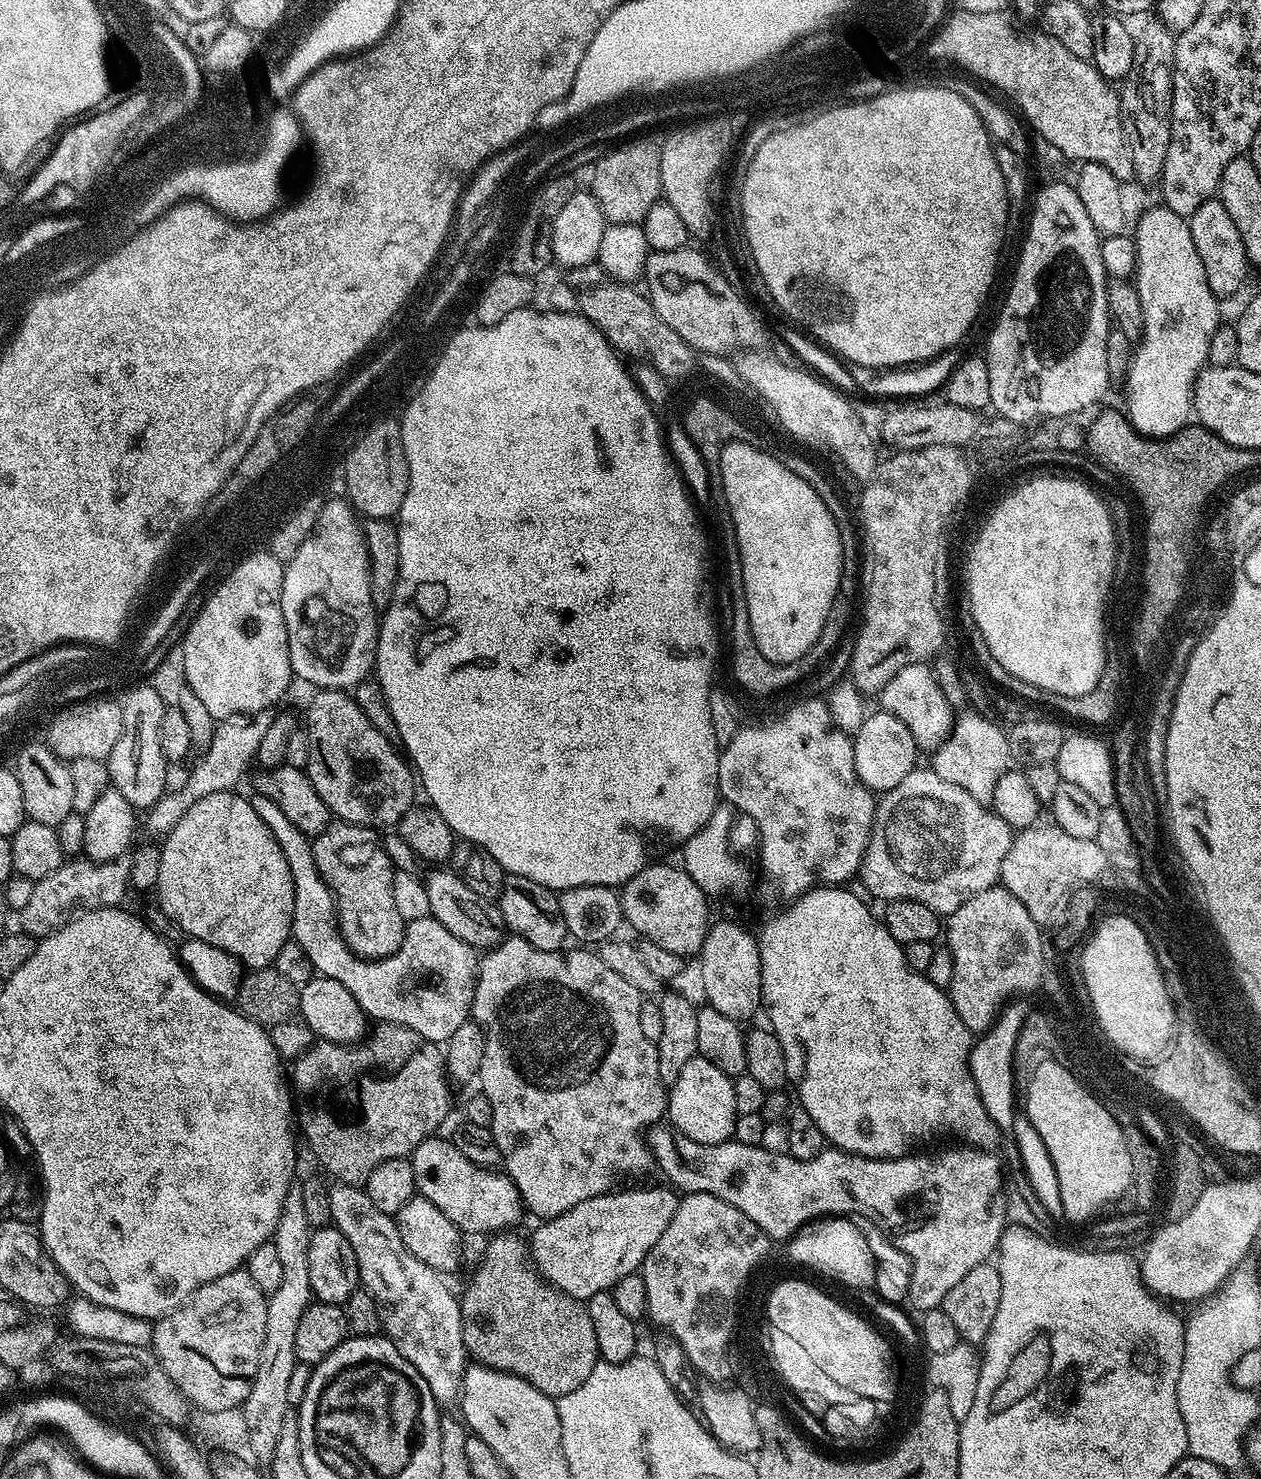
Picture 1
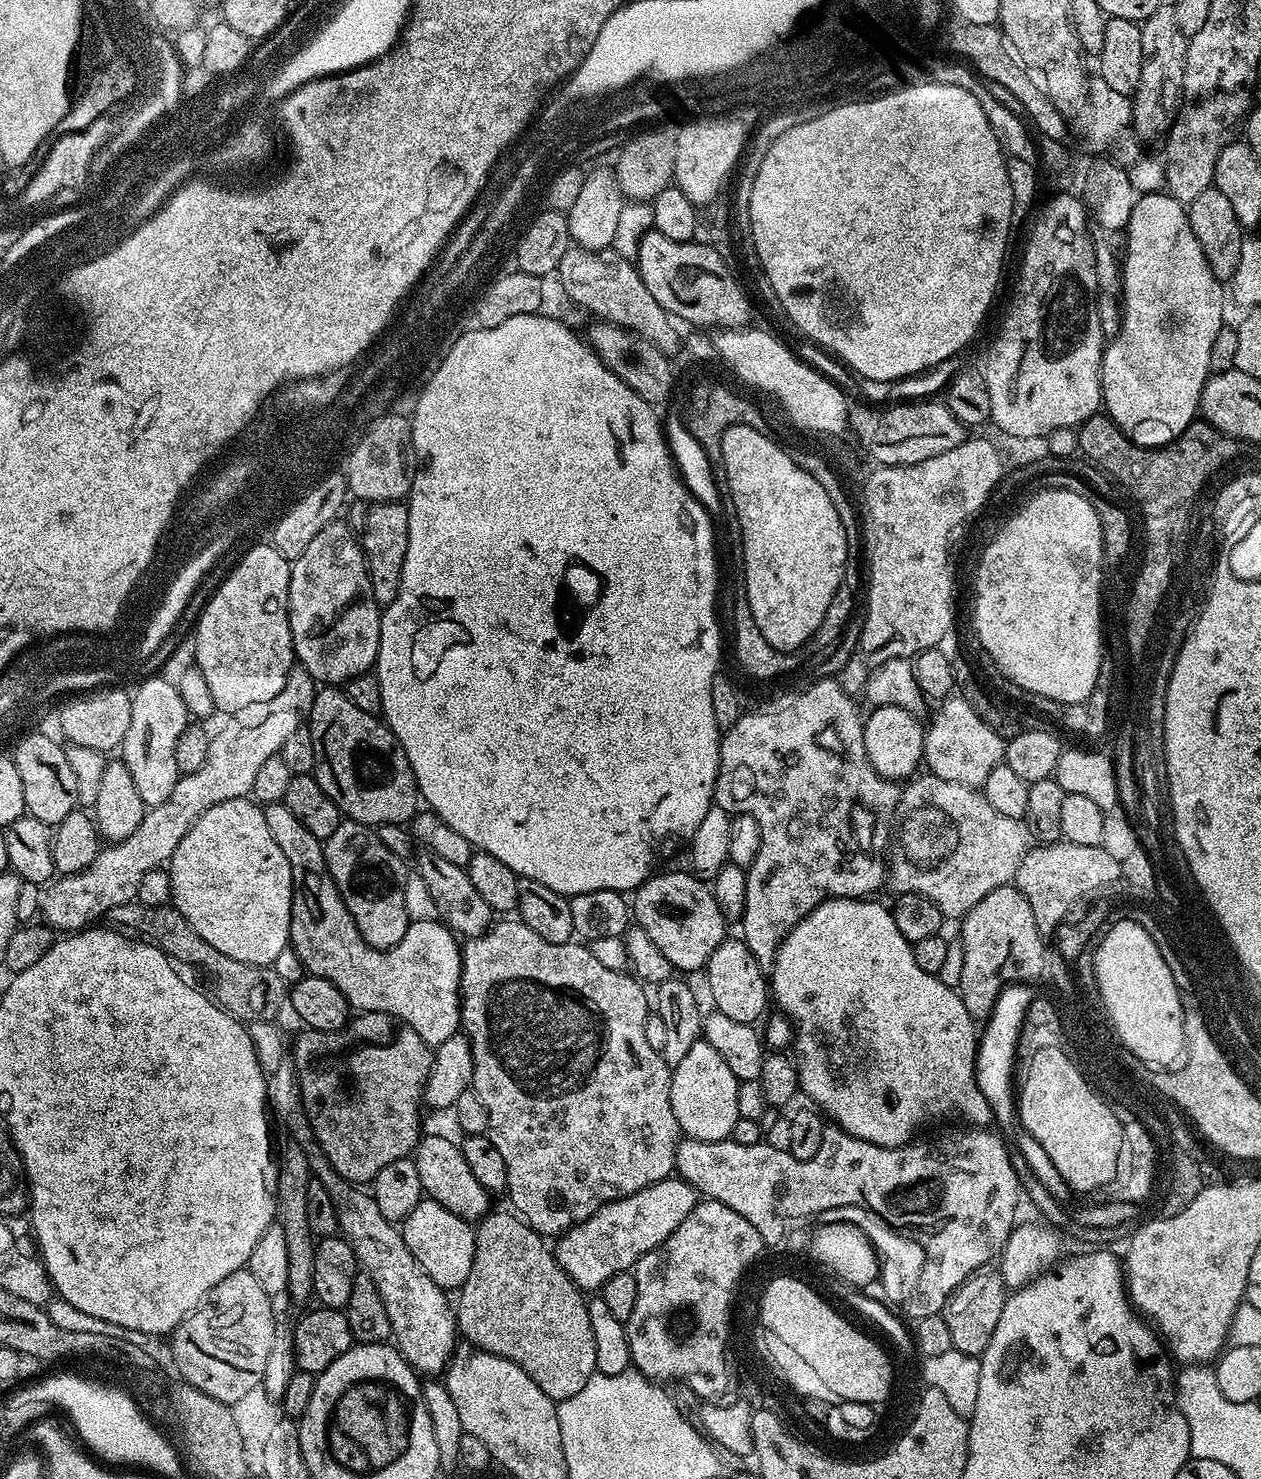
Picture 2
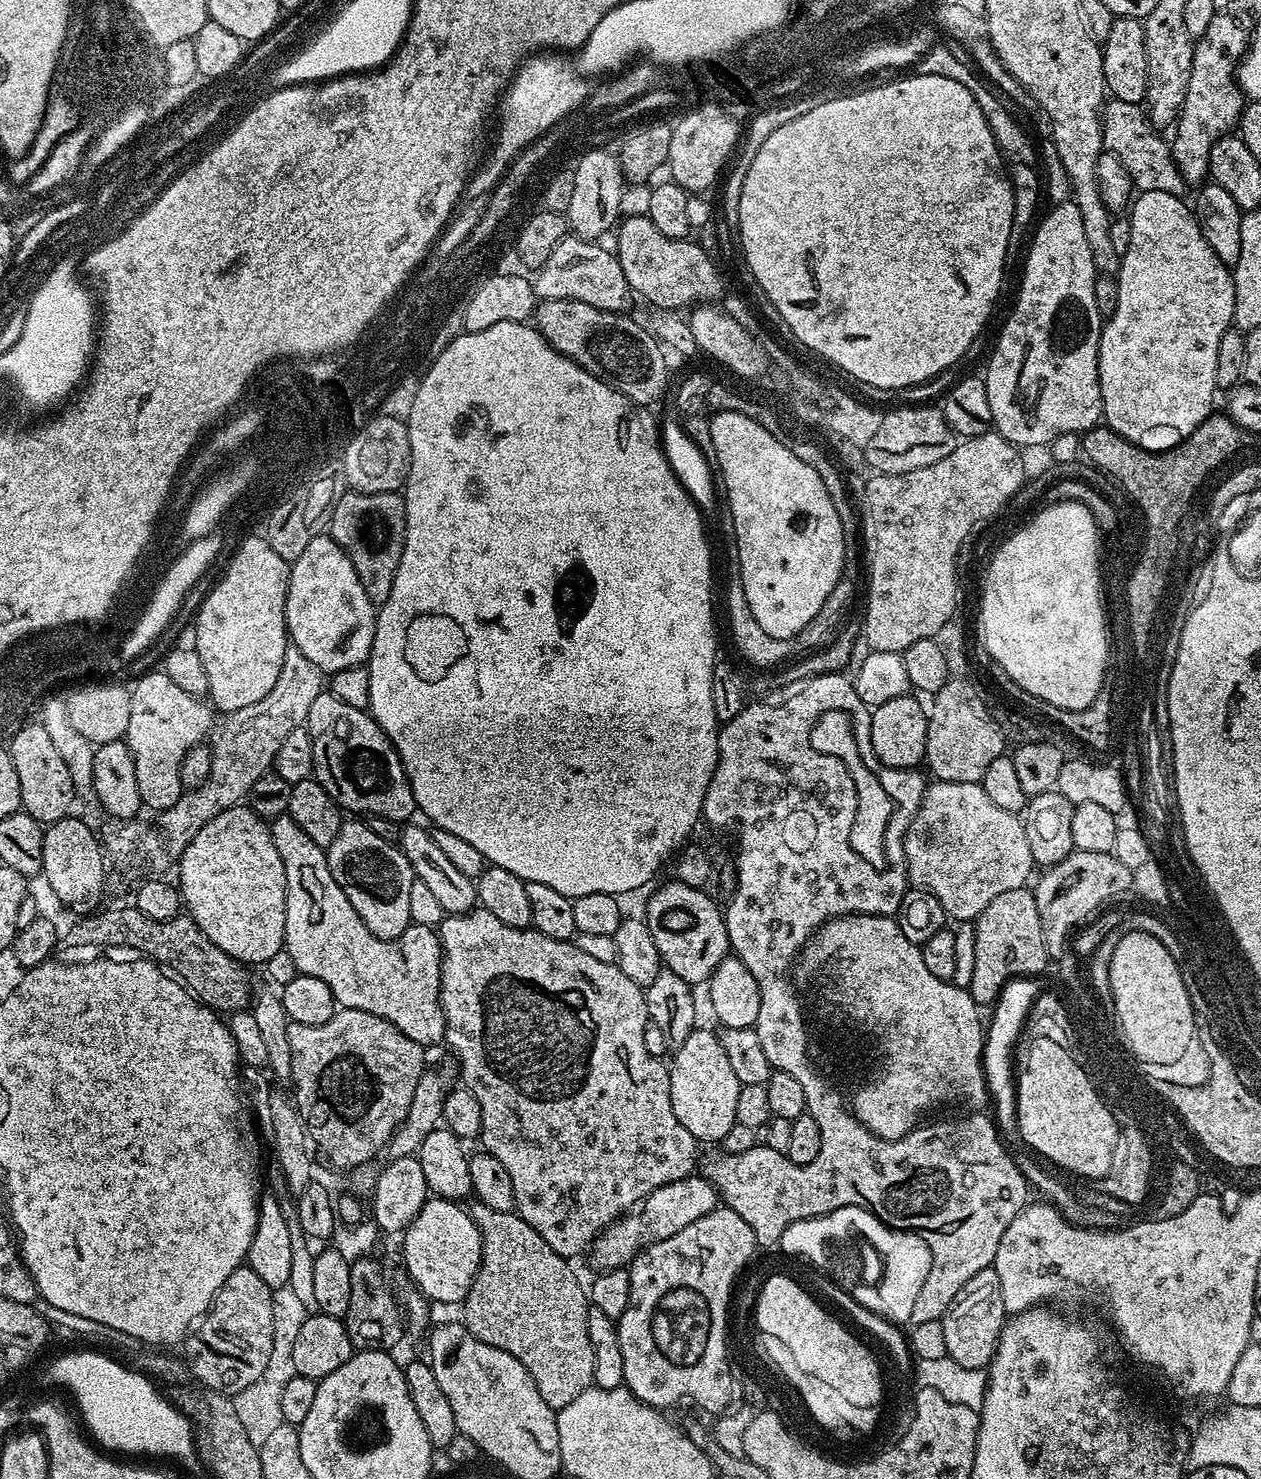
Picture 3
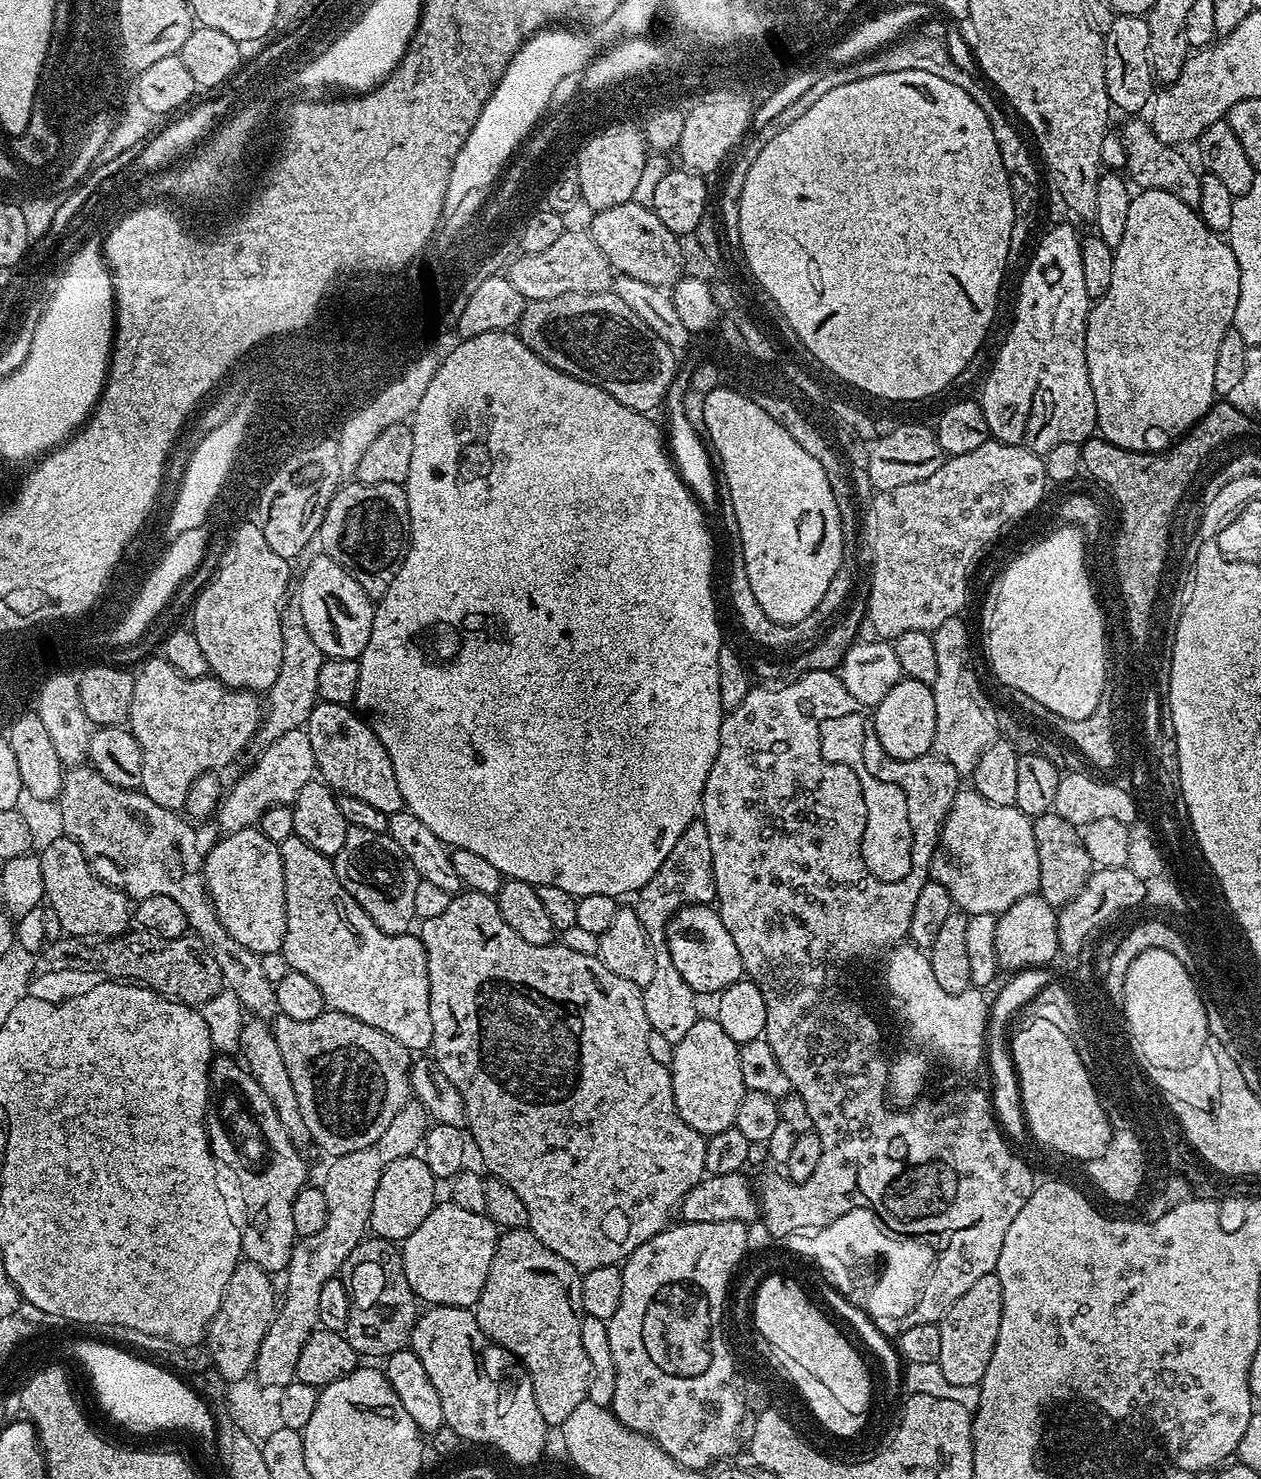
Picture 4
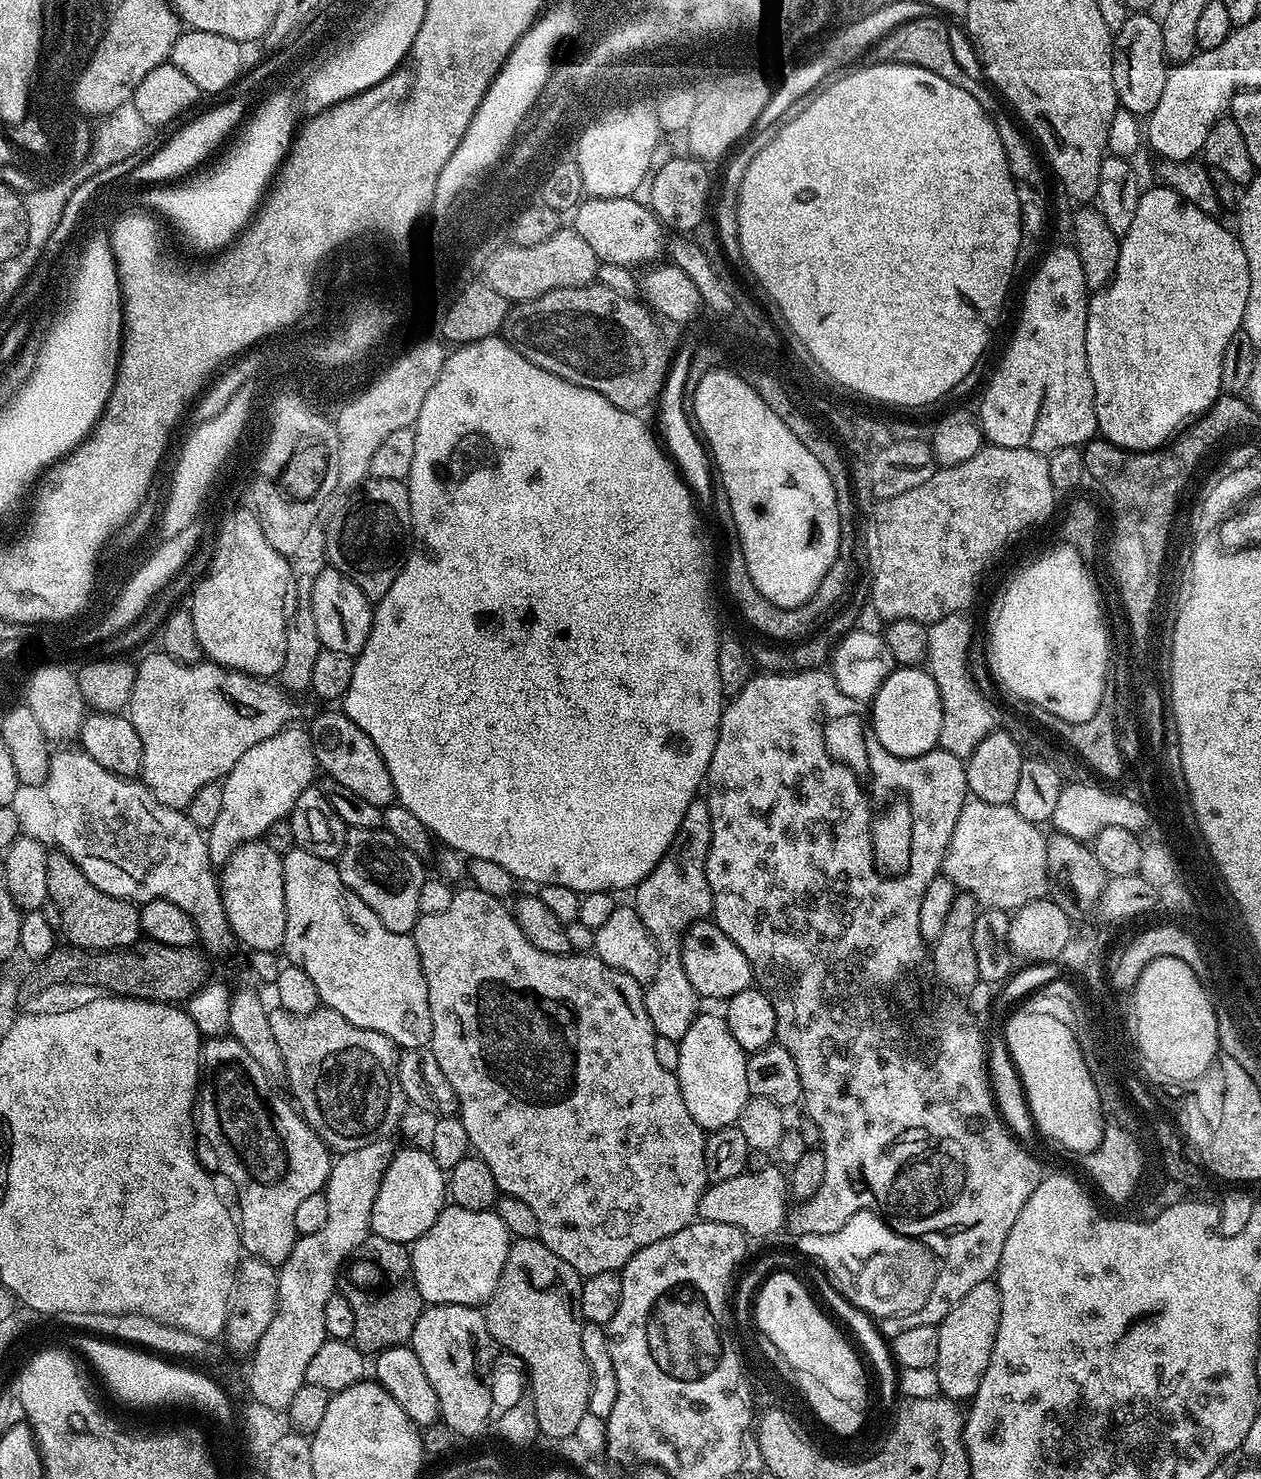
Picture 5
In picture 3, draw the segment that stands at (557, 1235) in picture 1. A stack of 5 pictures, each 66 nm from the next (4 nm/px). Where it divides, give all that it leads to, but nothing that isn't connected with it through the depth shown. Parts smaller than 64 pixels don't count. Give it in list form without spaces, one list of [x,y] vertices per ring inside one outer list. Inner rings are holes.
[[[700,1174],[687,1176],[654,1190],[645,1200],[640,1201],[635,1210],[625,1212],[593,1240],[590,1249],[593,1269],[607,1270],[631,1265],[649,1244],[657,1244],[670,1238],[670,1234],[678,1234],[678,1230],[690,1226],[690,1222],[698,1222],[698,1218],[710,1214],[716,1207],[716,1187]]]

